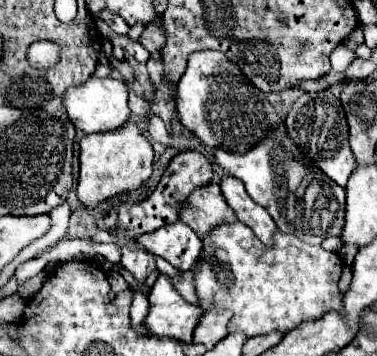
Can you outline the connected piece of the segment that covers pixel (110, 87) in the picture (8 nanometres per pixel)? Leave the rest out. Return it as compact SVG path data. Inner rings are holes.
M92 77L82 87L70 87L70 91L66 91L66 95L64 95L64 103L66 103L70 121L76 125L76 129L80 129L84 133L116 131L130 119L128 87L126 87L126 83L116 81L112 77L106 77L106 79Z

